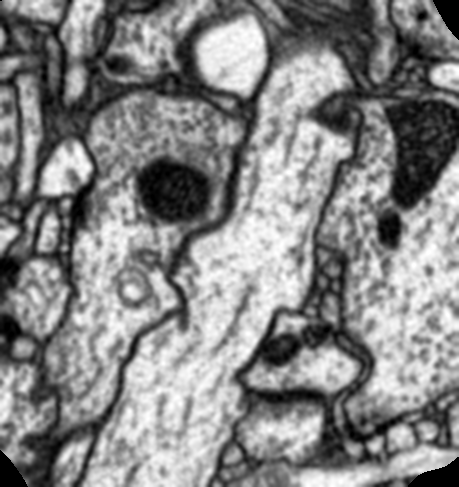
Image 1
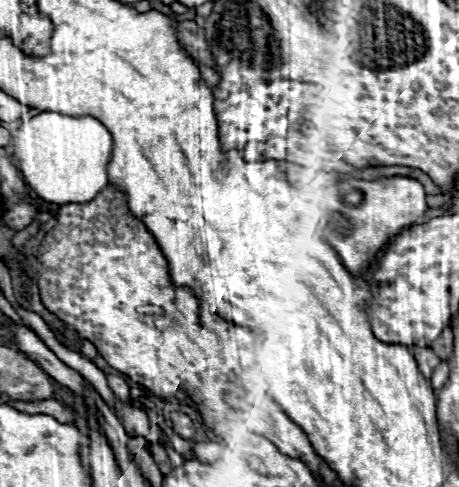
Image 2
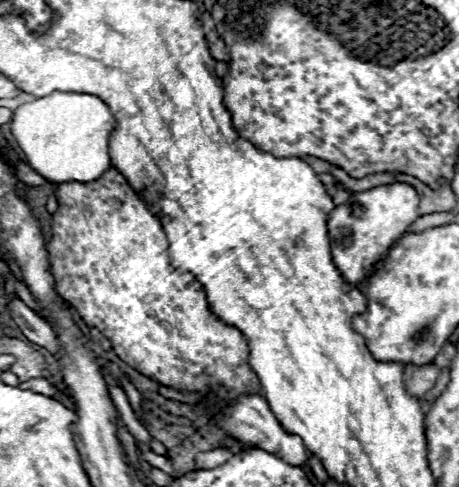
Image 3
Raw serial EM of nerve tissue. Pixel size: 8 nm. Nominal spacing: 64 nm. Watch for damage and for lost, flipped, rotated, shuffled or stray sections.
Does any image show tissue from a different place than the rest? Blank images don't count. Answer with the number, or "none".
none

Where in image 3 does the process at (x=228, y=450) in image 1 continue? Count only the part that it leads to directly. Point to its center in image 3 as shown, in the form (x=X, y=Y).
(x=419, y=381)

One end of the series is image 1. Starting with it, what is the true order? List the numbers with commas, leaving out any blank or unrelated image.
1, 2, 3

